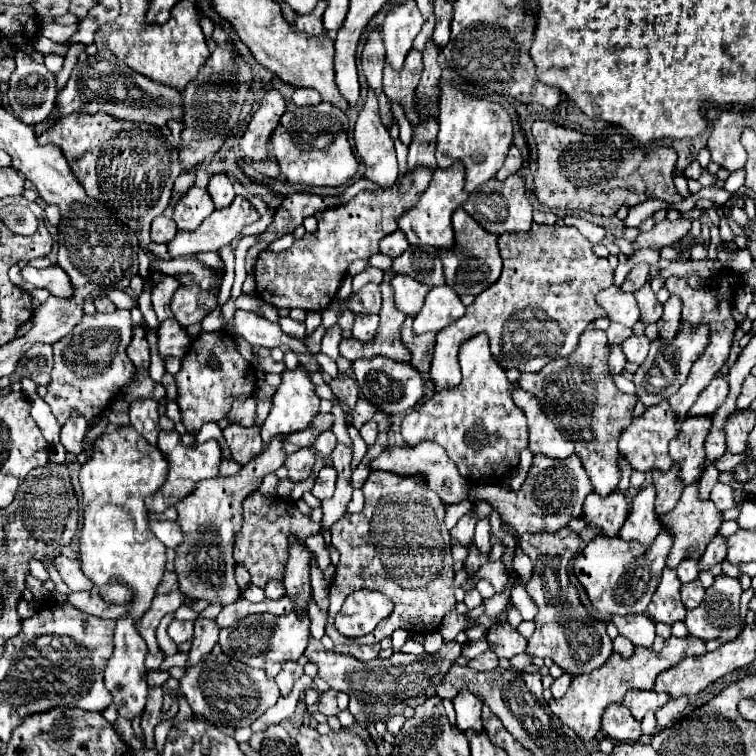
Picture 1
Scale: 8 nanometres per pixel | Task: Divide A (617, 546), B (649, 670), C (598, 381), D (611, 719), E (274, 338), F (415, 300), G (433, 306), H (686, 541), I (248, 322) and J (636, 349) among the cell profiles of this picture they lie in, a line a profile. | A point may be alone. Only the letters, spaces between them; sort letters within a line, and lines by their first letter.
A
B
C
D
E I
F
G
H
J

